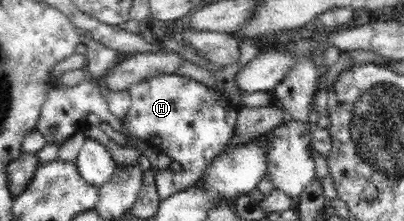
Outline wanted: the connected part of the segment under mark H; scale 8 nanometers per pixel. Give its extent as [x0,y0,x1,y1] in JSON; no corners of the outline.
[121,73,238,199]

